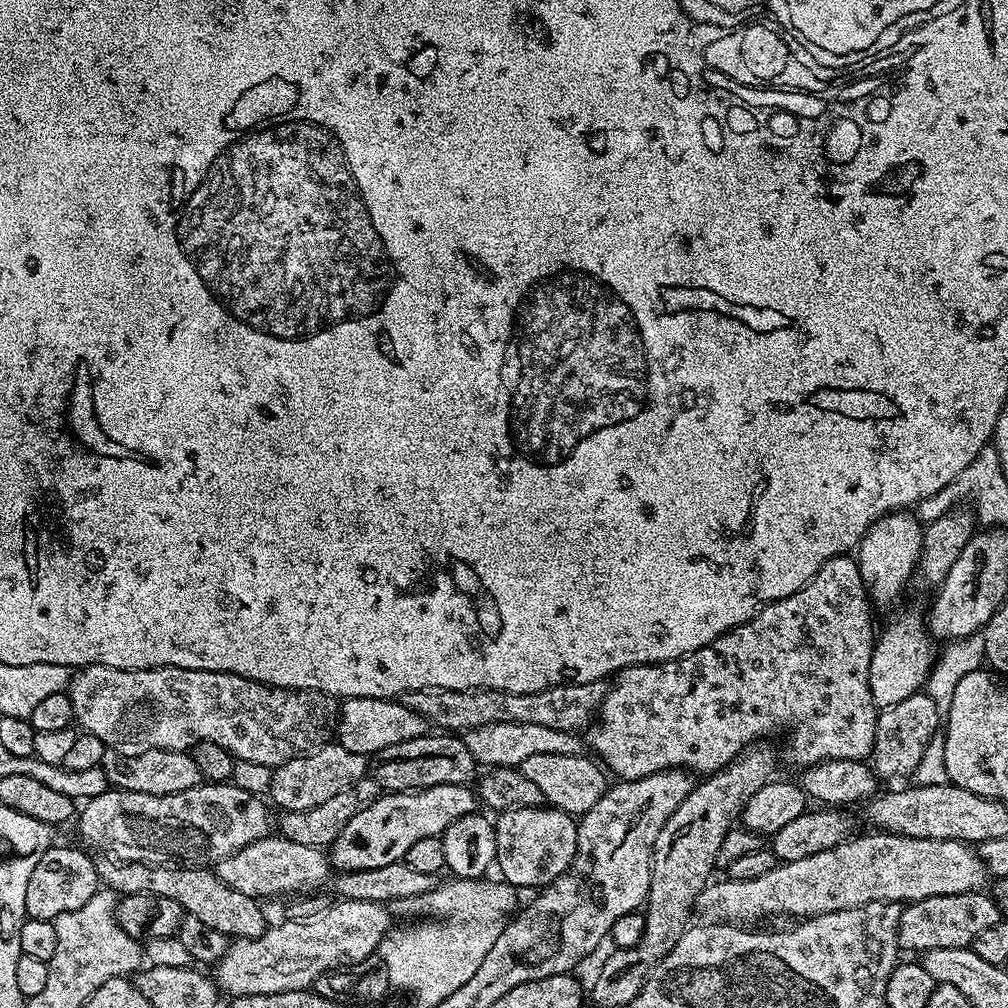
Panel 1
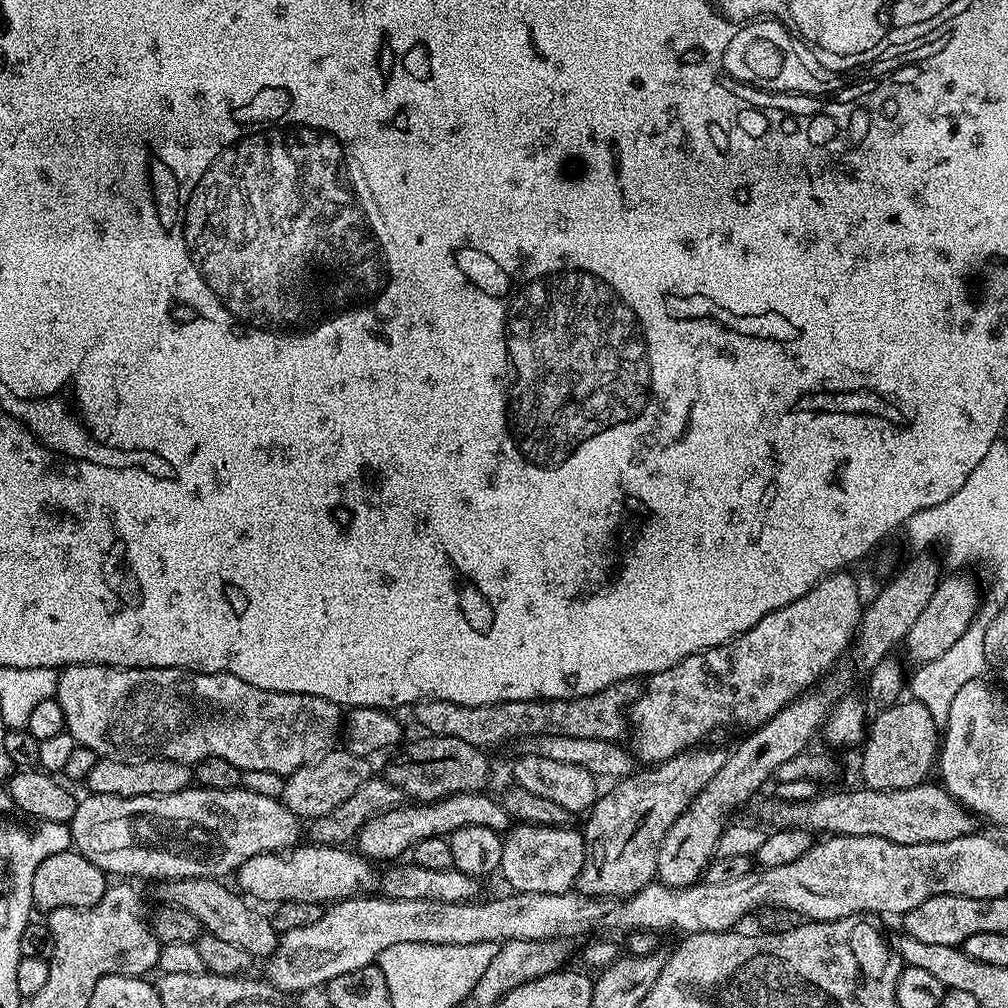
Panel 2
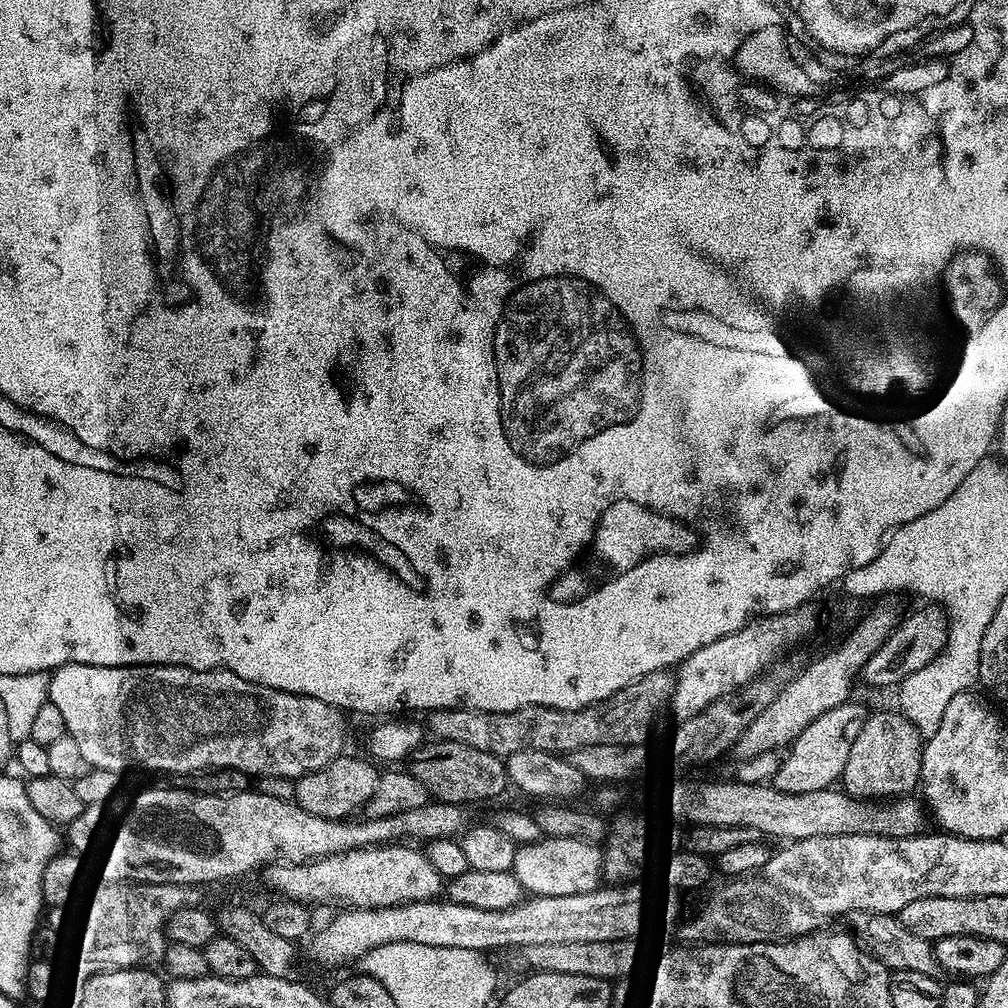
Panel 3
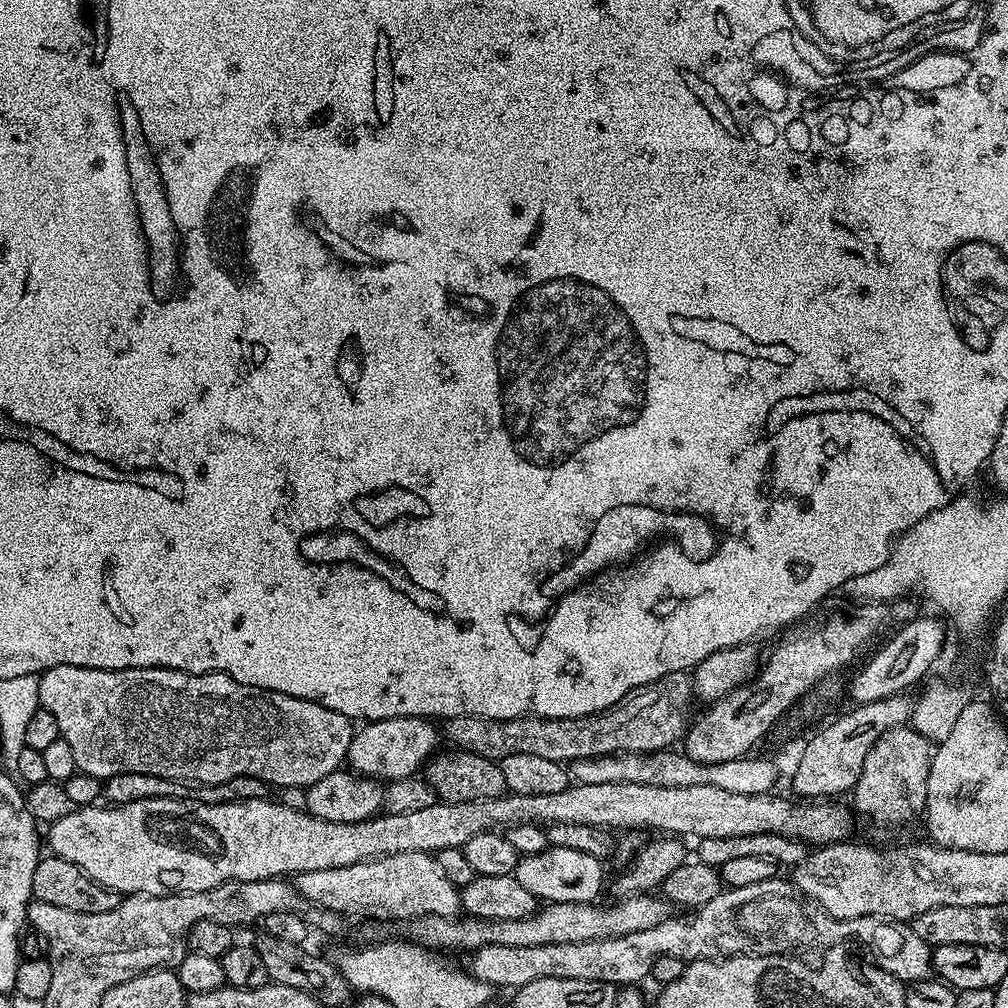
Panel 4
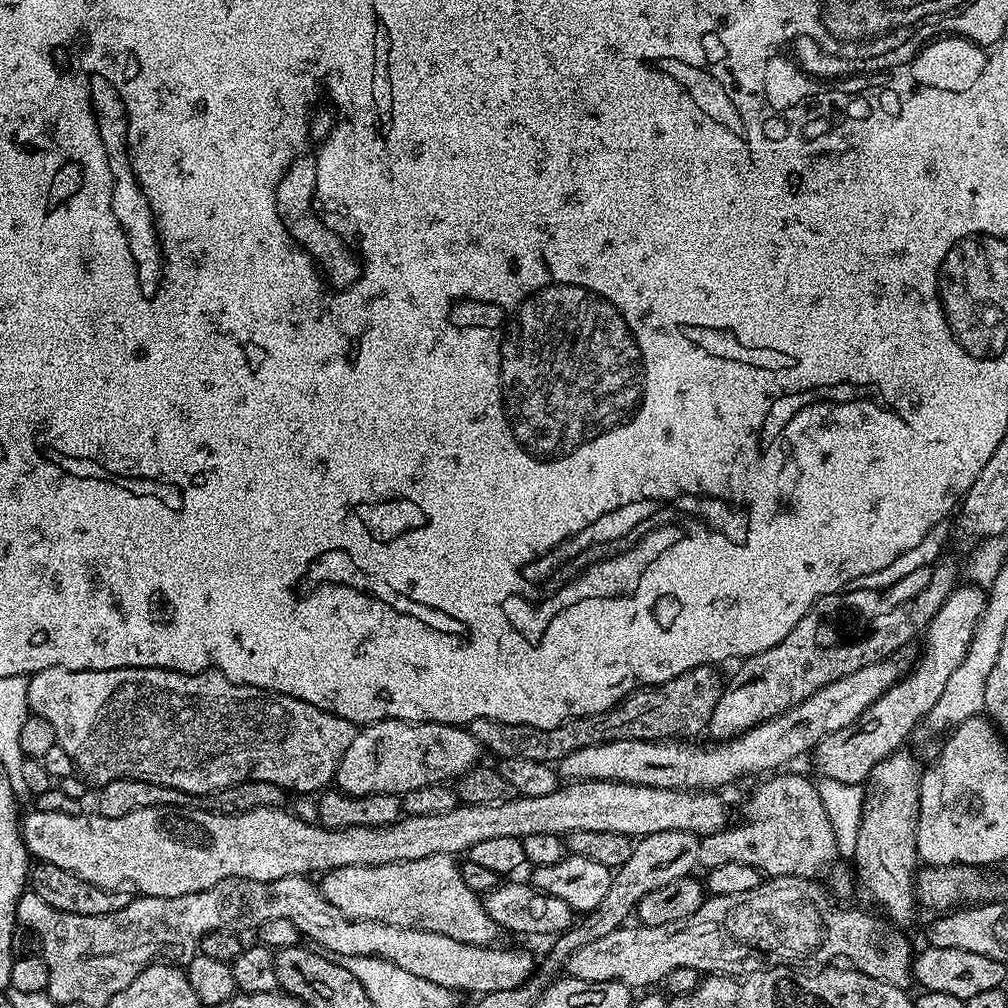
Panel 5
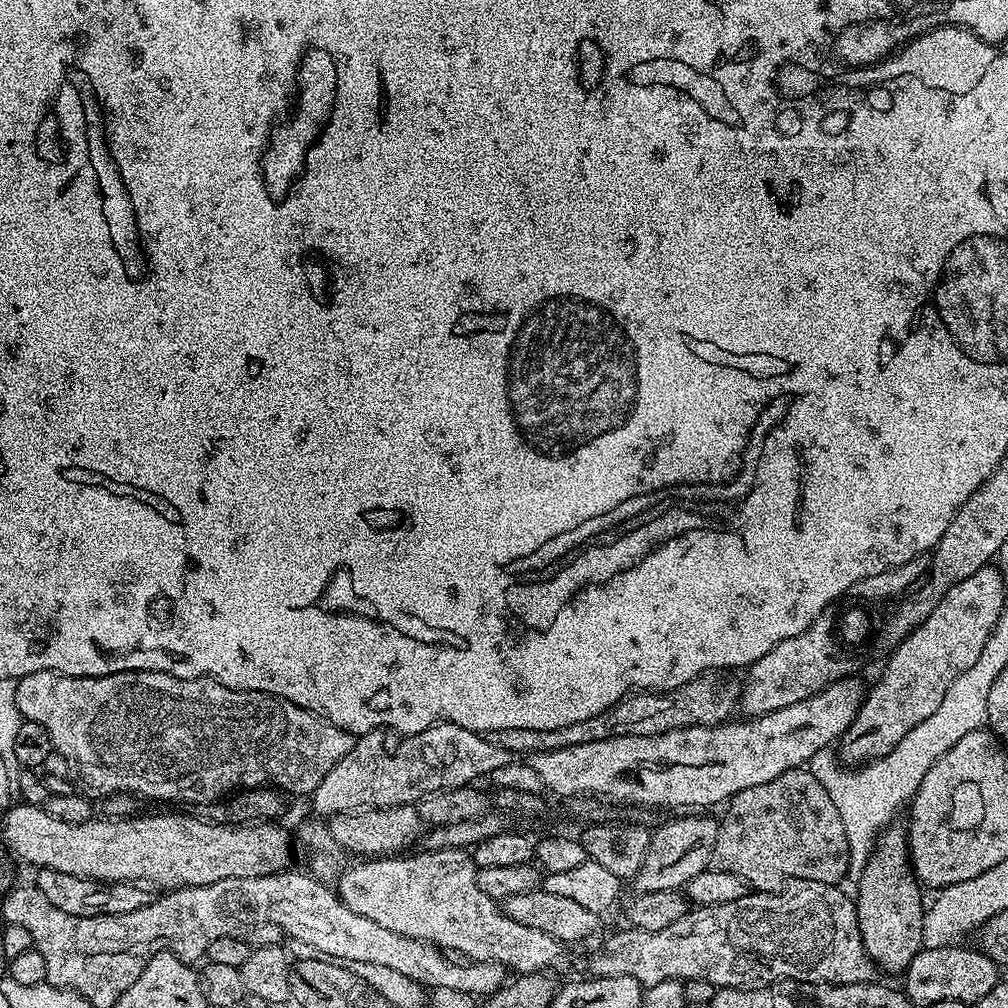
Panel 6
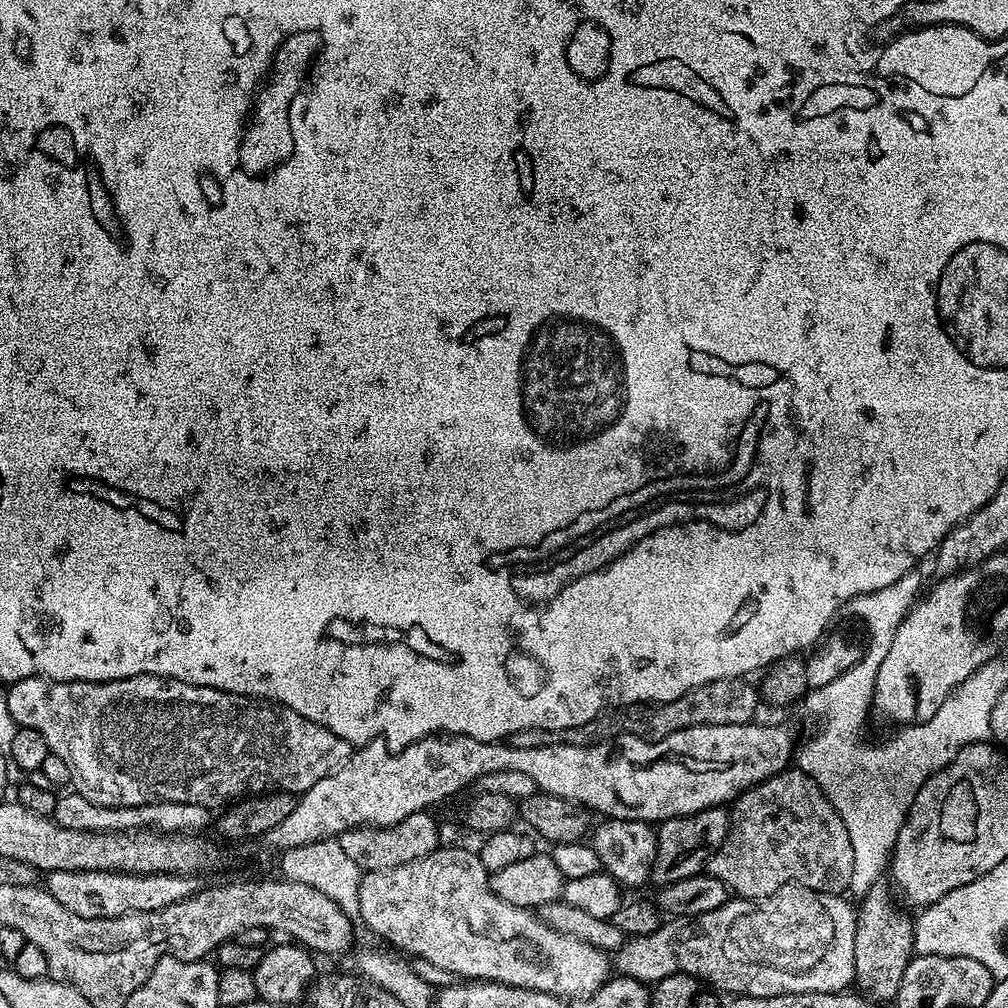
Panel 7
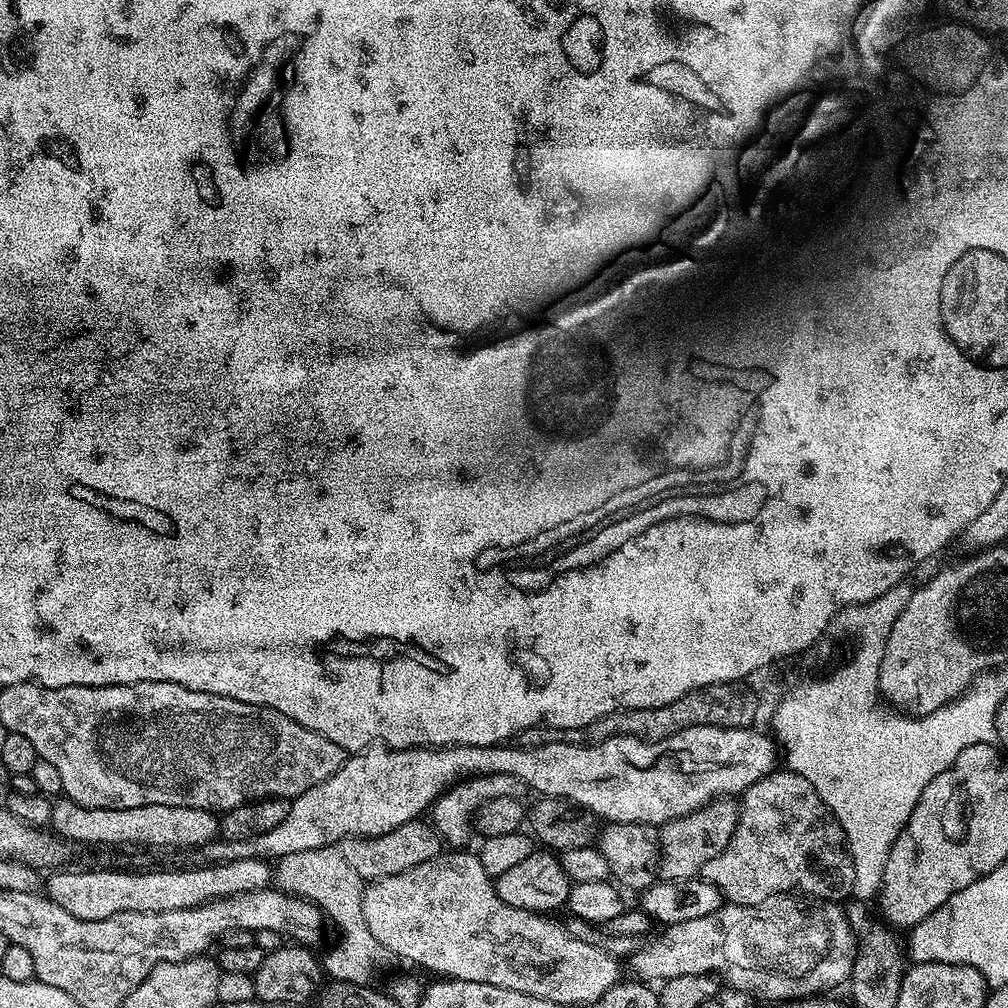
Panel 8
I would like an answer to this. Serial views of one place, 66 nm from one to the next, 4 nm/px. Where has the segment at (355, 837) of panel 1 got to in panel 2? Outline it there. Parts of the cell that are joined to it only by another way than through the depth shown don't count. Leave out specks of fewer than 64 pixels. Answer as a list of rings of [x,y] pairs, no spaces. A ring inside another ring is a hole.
[[[487,791],[458,793],[453,796],[447,796],[444,800],[434,800],[431,802],[408,802],[399,808],[392,808],[389,812],[383,812],[381,816],[374,816],[367,820],[361,826],[360,831],[354,841],[355,847],[361,856],[369,861],[376,860],[392,860],[388,862],[399,861],[400,855],[407,853],[412,845],[416,844],[422,838],[434,838],[435,836],[443,836],[445,838],[452,835],[454,830],[458,830],[462,826],[486,826],[490,830],[504,834],[510,828],[510,817],[506,814],[503,803],[499,799],[496,800],[492,796],[487,796]]]

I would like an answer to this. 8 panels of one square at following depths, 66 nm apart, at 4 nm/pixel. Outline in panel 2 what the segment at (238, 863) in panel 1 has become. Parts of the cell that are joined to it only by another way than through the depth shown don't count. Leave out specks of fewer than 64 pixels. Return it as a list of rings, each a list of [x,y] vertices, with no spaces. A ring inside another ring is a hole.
[[[315,842],[306,844],[285,852],[263,852],[250,858],[238,869],[239,891],[253,901],[269,900],[272,906],[286,902],[314,902],[321,906],[331,906],[342,900],[359,897],[368,890],[363,888],[371,886],[373,865],[359,851],[347,852],[349,849],[344,846]]]

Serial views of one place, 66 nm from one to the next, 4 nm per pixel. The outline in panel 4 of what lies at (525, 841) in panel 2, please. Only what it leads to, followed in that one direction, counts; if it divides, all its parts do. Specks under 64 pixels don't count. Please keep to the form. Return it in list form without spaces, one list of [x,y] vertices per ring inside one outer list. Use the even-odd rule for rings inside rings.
[[[551,845],[537,855],[521,857],[515,870],[518,882],[537,896],[539,901],[558,904],[593,903],[604,884],[603,863],[580,850]]]

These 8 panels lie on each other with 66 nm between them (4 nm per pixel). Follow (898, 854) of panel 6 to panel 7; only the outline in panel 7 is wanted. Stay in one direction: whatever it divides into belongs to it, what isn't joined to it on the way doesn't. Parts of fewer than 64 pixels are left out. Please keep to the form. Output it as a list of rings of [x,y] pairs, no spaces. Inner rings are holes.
[[[883,883],[871,888],[859,901],[854,934],[854,966],[856,967],[855,987],[867,999],[895,1001],[898,986],[902,986],[902,974],[914,955],[914,920],[907,911],[896,909],[893,893],[884,889]]]

